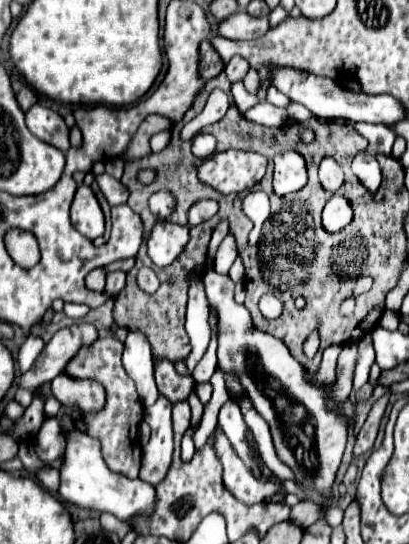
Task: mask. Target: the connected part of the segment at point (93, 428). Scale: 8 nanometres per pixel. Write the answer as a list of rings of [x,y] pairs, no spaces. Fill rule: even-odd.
[[[98,338],[92,346],[80,348],[80,352],[68,362],[66,374],[76,376],[76,378],[94,378],[106,388],[106,408],[102,414],[86,416],[88,422],[88,434],[98,438],[102,444],[102,456],[112,468],[112,472],[120,472],[128,478],[138,478],[140,470],[140,460],[142,460],[142,446],[138,440],[138,426],[144,416],[144,408],[140,402],[140,396],[124,372],[122,366],[122,348],[124,344],[118,342],[116,338]]]

